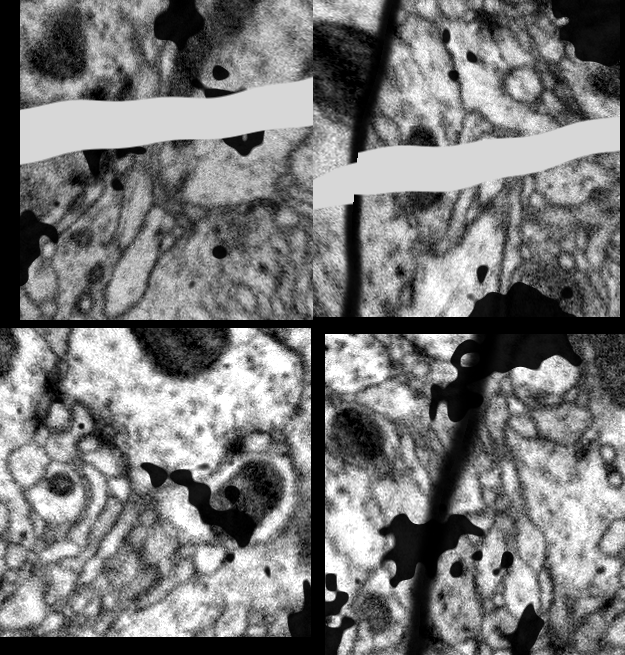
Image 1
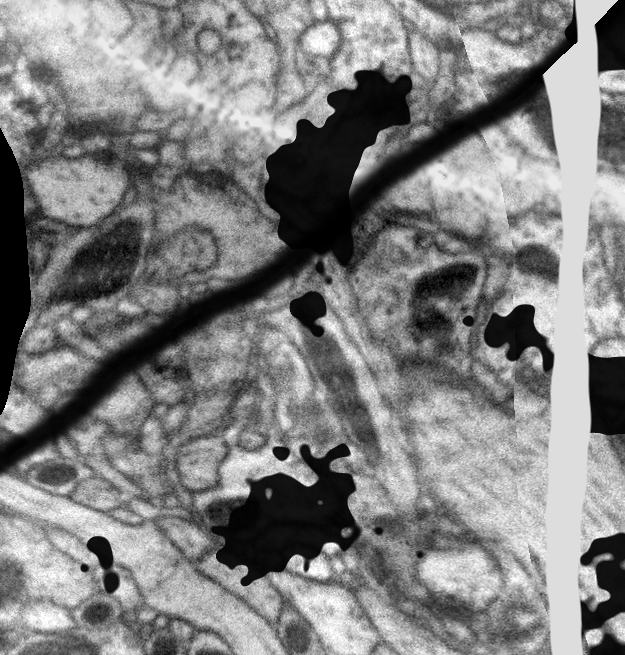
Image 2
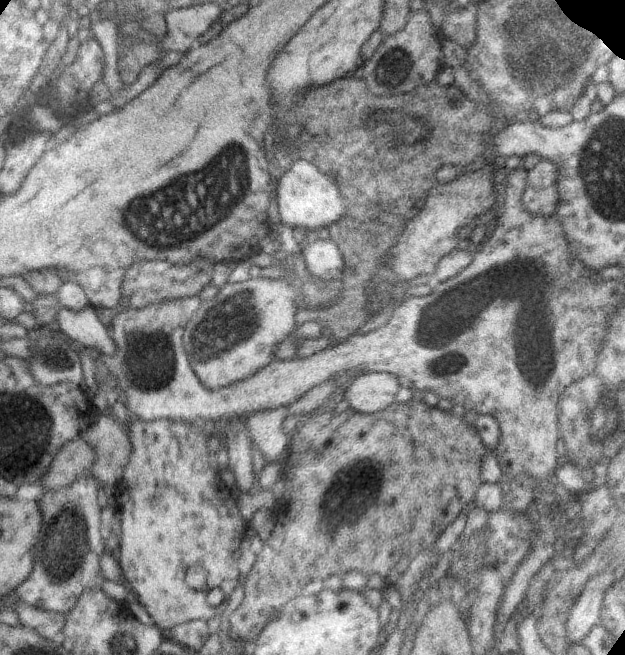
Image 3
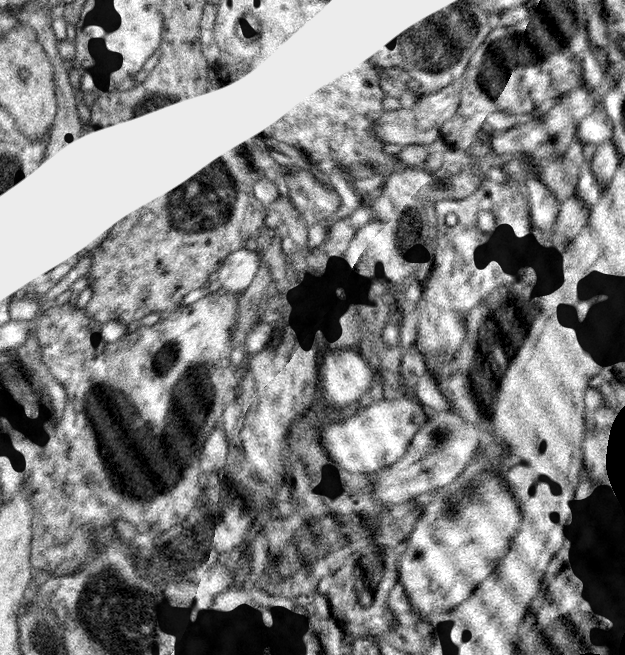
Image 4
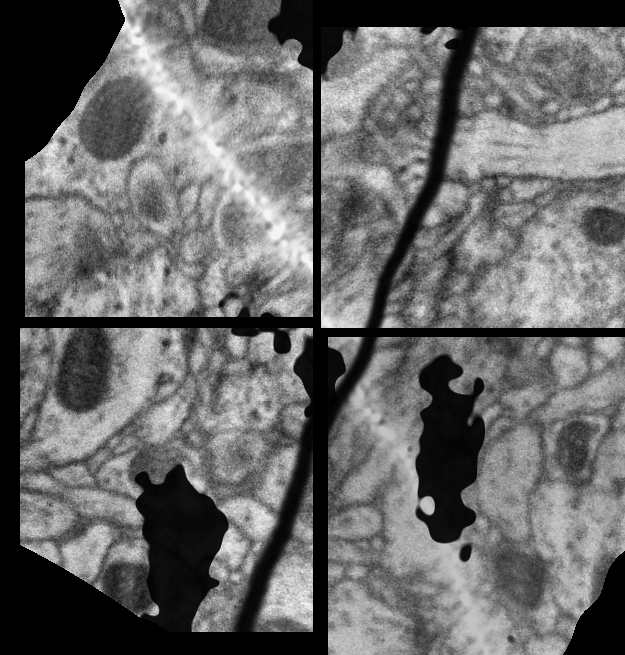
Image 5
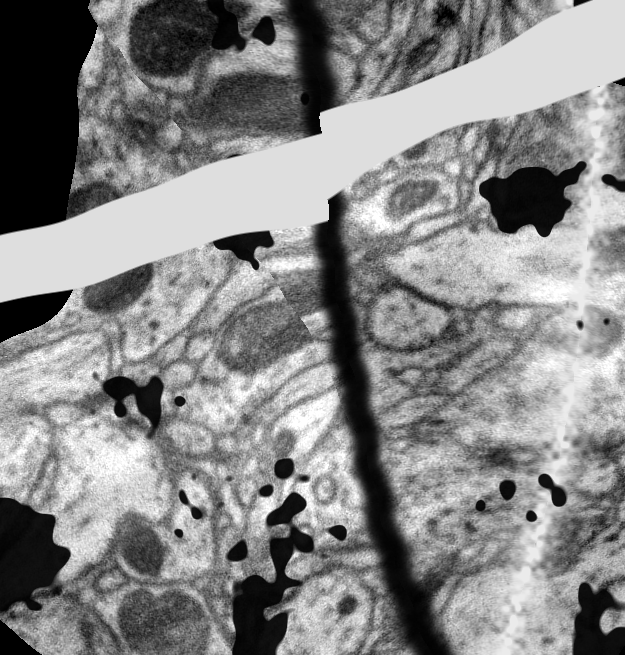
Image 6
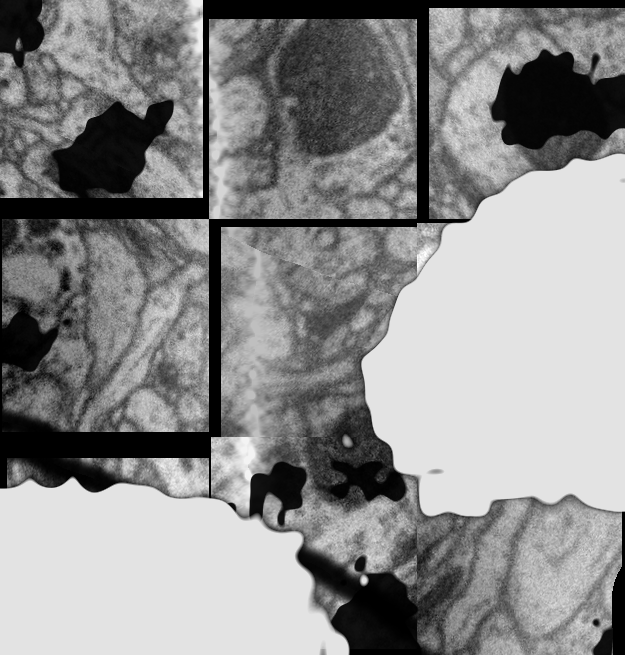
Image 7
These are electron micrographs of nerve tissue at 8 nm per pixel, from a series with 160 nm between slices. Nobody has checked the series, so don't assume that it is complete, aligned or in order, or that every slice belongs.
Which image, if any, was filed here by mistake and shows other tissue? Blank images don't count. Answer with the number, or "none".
2

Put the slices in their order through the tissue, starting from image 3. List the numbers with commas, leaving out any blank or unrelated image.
3, 4, 6, 5, 1, 7

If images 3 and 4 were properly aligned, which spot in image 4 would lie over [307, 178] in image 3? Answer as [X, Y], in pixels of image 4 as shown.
[404, 447]

